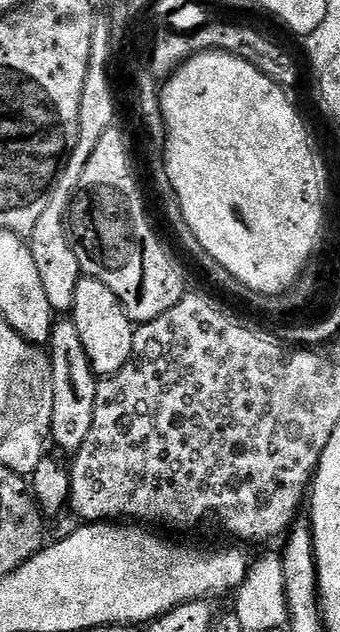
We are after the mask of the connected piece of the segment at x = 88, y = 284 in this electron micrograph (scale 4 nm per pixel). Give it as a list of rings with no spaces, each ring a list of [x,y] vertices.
[[[82,279],[76,288],[76,302],[72,319],[80,334],[80,341],[87,351],[94,374],[98,378],[103,376],[117,377],[135,359],[134,331],[136,325],[124,310],[120,298],[104,286],[104,282]]]

